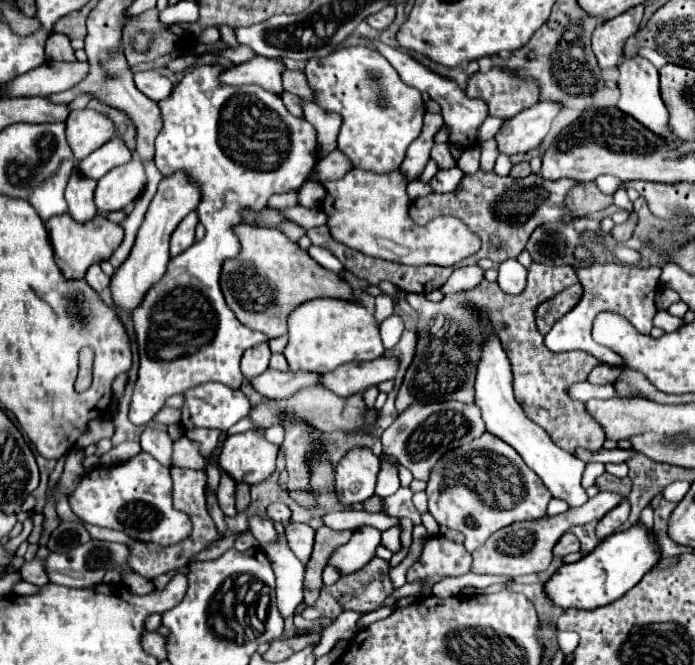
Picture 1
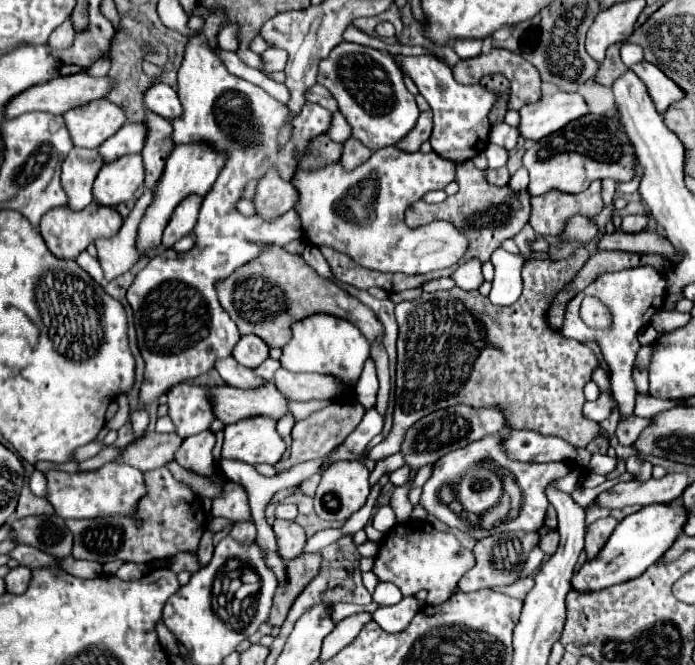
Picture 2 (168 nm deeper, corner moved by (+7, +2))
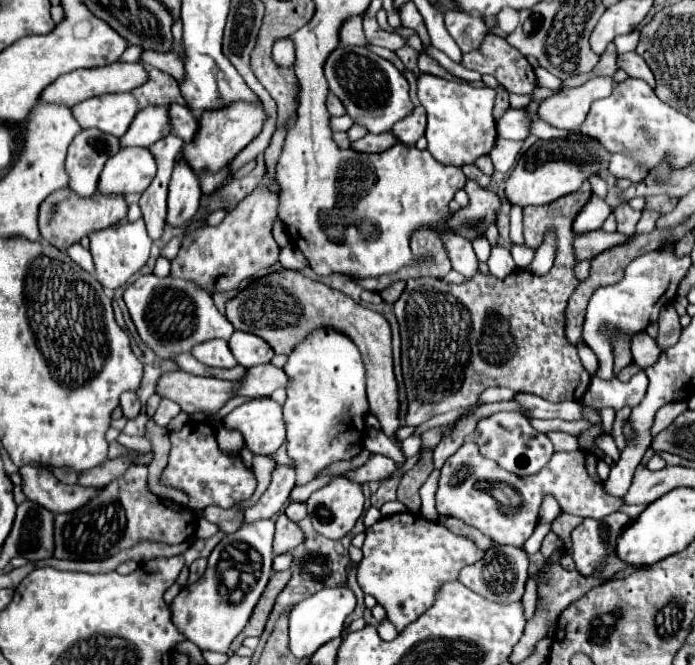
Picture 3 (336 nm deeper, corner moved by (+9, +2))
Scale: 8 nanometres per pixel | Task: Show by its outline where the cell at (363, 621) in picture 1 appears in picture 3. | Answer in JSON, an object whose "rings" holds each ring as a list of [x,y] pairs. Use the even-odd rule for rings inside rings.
{"rings":[[[387,617],[377,625],[377,631],[379,631],[379,637],[385,639],[385,641],[391,641],[391,639],[397,637],[397,633],[399,633],[399,631],[395,629],[395,625],[393,625]]]}

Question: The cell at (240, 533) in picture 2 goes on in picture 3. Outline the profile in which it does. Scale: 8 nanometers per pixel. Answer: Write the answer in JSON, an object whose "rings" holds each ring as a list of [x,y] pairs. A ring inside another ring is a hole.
{"rings":[[[275,465],[271,473],[269,489],[261,495],[261,499],[245,511],[243,523],[255,523],[265,517],[273,517],[283,509],[289,499],[291,487],[295,485],[295,465]]]}

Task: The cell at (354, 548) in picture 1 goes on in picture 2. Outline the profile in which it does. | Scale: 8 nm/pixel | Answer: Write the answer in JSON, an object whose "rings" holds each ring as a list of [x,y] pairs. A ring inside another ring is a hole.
{"rings":[[[391,505],[379,507],[379,511],[377,511],[375,517],[373,517],[373,527],[375,527],[377,531],[381,531],[381,533],[387,533],[387,531],[393,529],[395,525],[397,525],[397,517],[395,517]]]}

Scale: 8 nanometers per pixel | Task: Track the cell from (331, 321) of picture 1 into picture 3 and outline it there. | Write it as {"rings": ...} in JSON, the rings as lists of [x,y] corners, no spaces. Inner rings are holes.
{"rings":[[[329,327],[313,329],[289,353],[283,369],[291,381],[283,405],[287,453],[297,469],[297,485],[305,485],[329,463],[349,459],[361,451],[363,417],[367,413],[365,369],[357,345],[345,333]]]}

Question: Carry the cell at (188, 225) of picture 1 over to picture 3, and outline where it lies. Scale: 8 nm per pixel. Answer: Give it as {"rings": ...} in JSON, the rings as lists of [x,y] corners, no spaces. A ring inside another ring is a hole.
{"rings":[[[177,161],[169,183],[167,225],[171,227],[185,225],[199,211],[201,197],[203,197],[203,191],[195,173],[185,163]]]}

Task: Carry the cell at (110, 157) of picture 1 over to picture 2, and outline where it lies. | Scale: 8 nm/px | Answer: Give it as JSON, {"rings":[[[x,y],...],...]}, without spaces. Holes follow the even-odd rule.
{"rings":[[[143,121],[125,123],[123,129],[119,129],[119,133],[115,133],[115,137],[107,139],[99,147],[99,153],[103,155],[103,159],[109,163],[109,161],[129,155],[129,153],[141,153],[143,137],[147,137],[147,131],[143,129],[143,125],[145,125]]]}

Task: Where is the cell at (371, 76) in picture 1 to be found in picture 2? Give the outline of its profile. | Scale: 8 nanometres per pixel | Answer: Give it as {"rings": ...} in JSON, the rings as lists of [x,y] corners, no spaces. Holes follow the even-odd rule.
{"rings":[[[347,41],[339,43],[329,57],[319,63],[317,83],[327,87],[337,99],[339,111],[353,127],[353,137],[373,151],[395,145],[415,127],[419,117],[415,97],[407,91],[399,65],[391,55],[373,47]]]}

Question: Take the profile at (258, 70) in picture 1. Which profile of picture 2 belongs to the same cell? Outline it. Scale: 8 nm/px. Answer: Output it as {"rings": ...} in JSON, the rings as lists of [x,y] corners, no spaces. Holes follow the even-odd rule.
{"rings":[[[267,49],[263,53],[263,65],[265,65],[265,71],[283,71],[285,65],[287,65],[287,53],[283,53],[283,49]]]}

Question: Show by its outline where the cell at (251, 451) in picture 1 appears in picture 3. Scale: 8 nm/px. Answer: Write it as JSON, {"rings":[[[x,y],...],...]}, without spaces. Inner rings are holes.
{"rings":[[[271,397],[253,399],[233,409],[223,423],[227,429],[235,429],[243,435],[243,441],[253,455],[273,455],[285,443],[281,405]]]}

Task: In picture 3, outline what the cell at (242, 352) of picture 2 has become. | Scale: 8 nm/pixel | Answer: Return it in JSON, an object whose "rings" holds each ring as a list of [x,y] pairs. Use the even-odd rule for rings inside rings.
{"rings":[[[235,331],[229,339],[229,349],[239,365],[255,367],[261,363],[269,363],[275,355],[273,349],[257,335],[249,335],[243,331]]]}

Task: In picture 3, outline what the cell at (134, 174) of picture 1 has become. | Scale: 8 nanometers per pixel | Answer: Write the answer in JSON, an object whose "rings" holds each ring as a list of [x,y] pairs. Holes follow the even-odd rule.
{"rings":[[[145,147],[119,149],[101,171],[97,191],[101,195],[141,193],[153,179],[153,155]]]}

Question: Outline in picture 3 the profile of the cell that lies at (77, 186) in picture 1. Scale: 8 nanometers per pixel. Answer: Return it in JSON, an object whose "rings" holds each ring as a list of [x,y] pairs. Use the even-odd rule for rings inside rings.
{"rings":[[[97,129],[81,131],[69,145],[67,153],[67,175],[69,189],[79,197],[91,197],[97,191],[97,179],[107,163],[119,151],[119,139],[105,135]]]}

